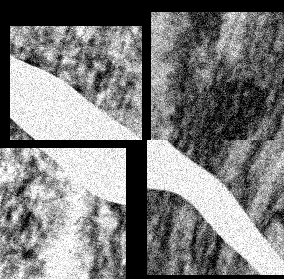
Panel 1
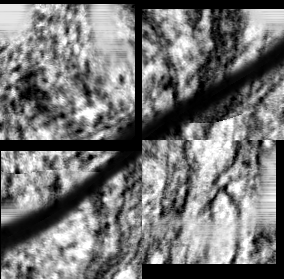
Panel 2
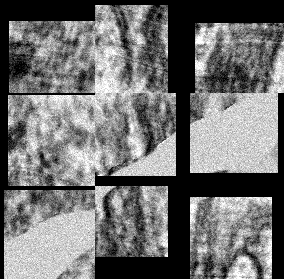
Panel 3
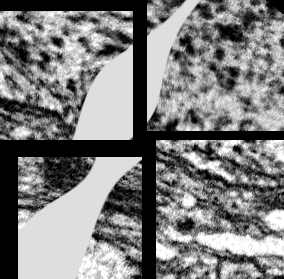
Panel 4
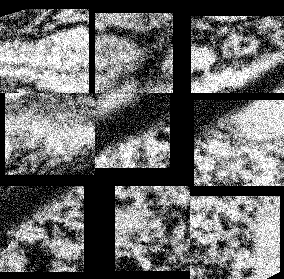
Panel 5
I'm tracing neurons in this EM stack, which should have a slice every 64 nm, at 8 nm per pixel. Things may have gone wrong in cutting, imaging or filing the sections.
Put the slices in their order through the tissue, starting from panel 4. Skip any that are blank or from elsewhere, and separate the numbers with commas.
4, 5, 3, 1, 2

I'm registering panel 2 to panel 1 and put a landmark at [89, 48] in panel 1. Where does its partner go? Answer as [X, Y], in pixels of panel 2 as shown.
[85, 74]

